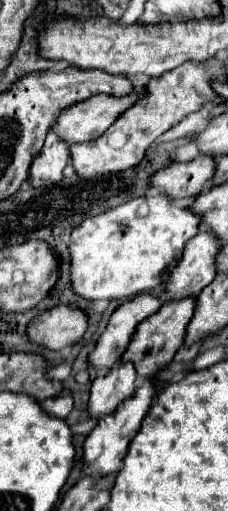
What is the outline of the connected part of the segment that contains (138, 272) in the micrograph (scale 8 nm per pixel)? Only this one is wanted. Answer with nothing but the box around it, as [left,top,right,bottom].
[71,195,199,299]

